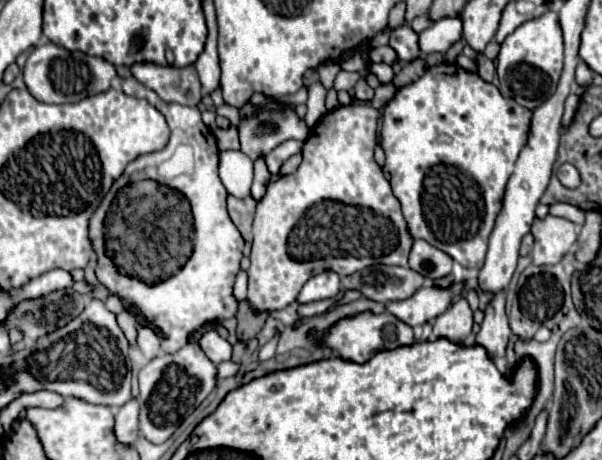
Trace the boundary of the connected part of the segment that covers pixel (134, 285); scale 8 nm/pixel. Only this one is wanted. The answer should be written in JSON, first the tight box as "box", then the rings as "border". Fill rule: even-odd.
{"box":[89,77,245,353],"border":[[[127,77],[123,81],[123,91],[131,97],[147,99],[157,111],[161,111],[163,117],[167,119],[169,129],[171,129],[171,139],[165,149],[161,149],[157,153],[141,155],[135,161],[131,161],[127,165],[125,173],[113,183],[107,195],[102,199],[99,209],[95,211],[93,219],[89,221],[91,223],[89,225],[91,237],[93,237],[91,241],[93,241],[93,249],[97,253],[97,277],[111,293],[117,293],[123,299],[123,303],[135,305],[137,311],[141,313],[141,317],[145,319],[145,323],[149,323],[153,329],[159,329],[159,335],[163,335],[163,349],[167,353],[175,353],[181,345],[187,343],[189,335],[195,333],[199,327],[213,323],[213,321],[225,321],[225,319],[231,319],[237,315],[239,301],[233,297],[233,283],[235,283],[235,275],[241,271],[241,259],[243,259],[241,249],[243,249],[245,241],[227,213],[227,189],[223,187],[223,183],[217,175],[219,149],[215,143],[215,135],[201,121],[199,109],[185,107],[179,103],[165,103],[155,91],[147,89],[135,77]],[[179,143],[185,143],[193,149],[193,155],[195,155],[193,175],[179,175],[173,179],[161,177],[159,165],[173,155],[173,151]],[[137,179],[157,179],[157,183],[169,183],[169,187],[177,187],[177,191],[181,191],[193,207],[193,227],[195,227],[193,253],[191,253],[189,261],[185,263],[185,267],[181,267],[181,271],[177,271],[177,275],[171,275],[169,279],[159,281],[159,283],[145,283],[141,279],[133,279],[129,275],[123,275],[117,269],[117,265],[113,263],[113,259],[107,255],[107,249],[105,249],[105,215],[107,215],[119,189],[125,187],[125,183],[137,183]]]}

